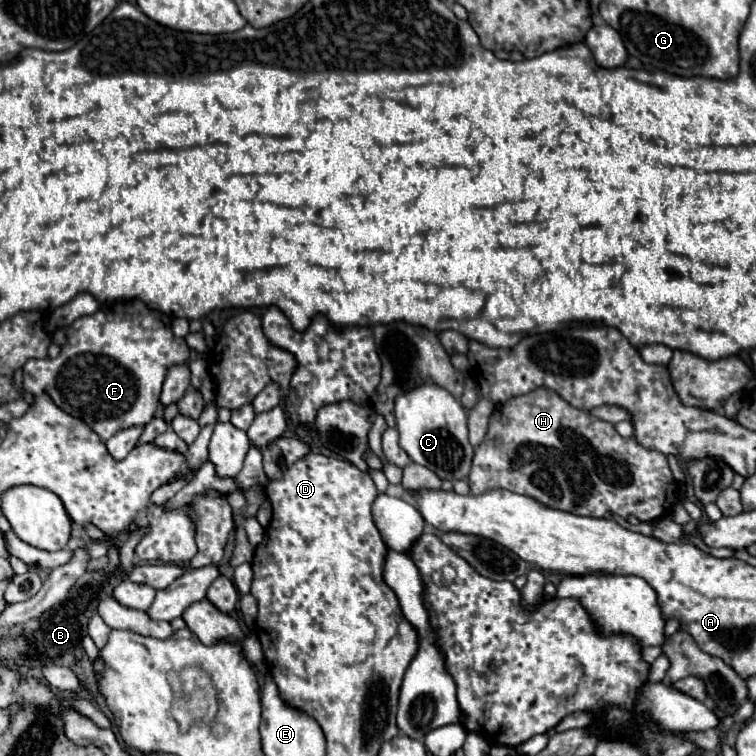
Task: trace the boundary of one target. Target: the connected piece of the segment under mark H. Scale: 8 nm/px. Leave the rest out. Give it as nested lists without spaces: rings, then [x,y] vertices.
[[[540,387],[528,395],[508,399],[492,413],[488,433],[476,449],[468,483],[474,495],[490,491],[494,487],[504,487],[514,493],[530,495],[548,507],[584,517],[620,515],[626,519],[628,515],[636,515],[640,521],[652,521],[664,517],[670,511],[670,499],[672,503],[676,499],[676,485],[668,481],[670,477],[672,473],[666,455],[656,449],[642,447],[640,443],[636,443],[634,437],[620,437],[612,423],[596,419],[590,411],[576,409],[560,399],[556,391]]]

